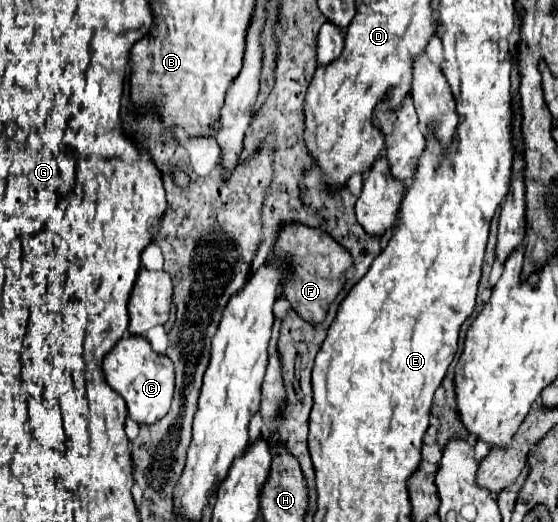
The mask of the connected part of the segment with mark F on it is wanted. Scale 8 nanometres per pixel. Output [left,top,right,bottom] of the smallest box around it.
[272,224,354,324]

